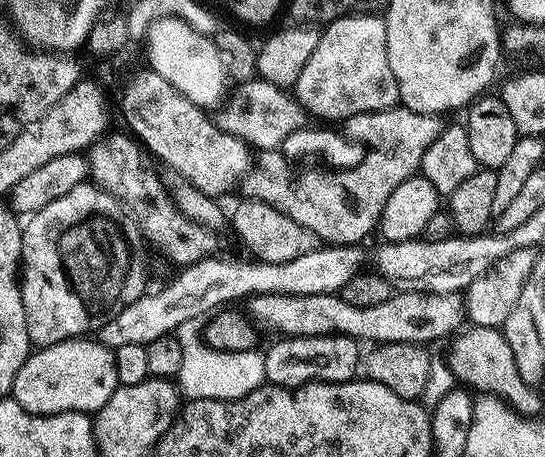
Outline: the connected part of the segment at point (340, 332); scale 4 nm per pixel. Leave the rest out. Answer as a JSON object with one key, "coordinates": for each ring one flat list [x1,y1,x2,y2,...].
{"coordinates":[[391,292,390,298,377,307,352,307,352,303,344,303,338,293,324,295,291,295,290,293,259,293,247,300,245,312,251,322,257,326,264,325,268,329,275,329,278,335,288,337,353,337,359,343,412,343,425,346,426,341,438,341,441,337,449,338,457,334,464,325,464,301,456,293,404,293]]}

